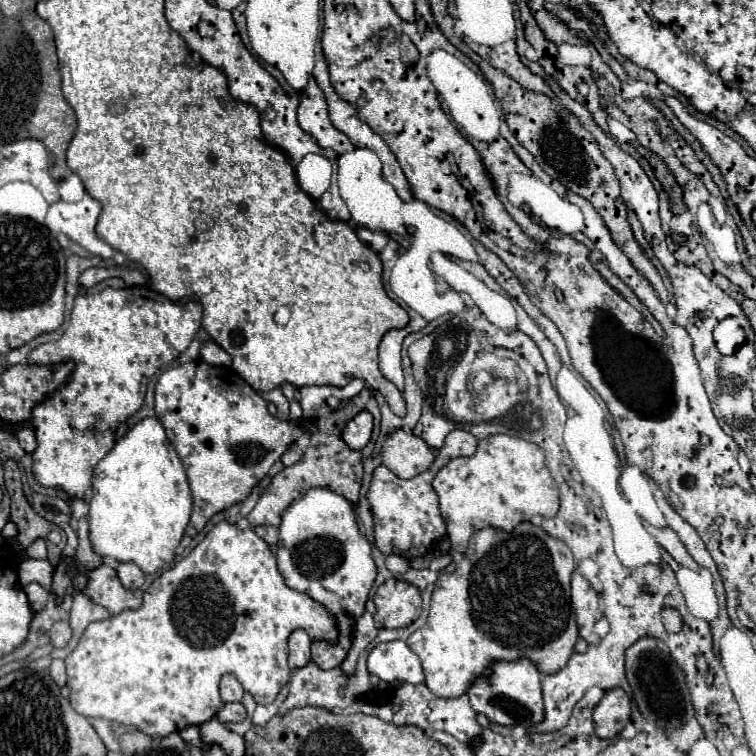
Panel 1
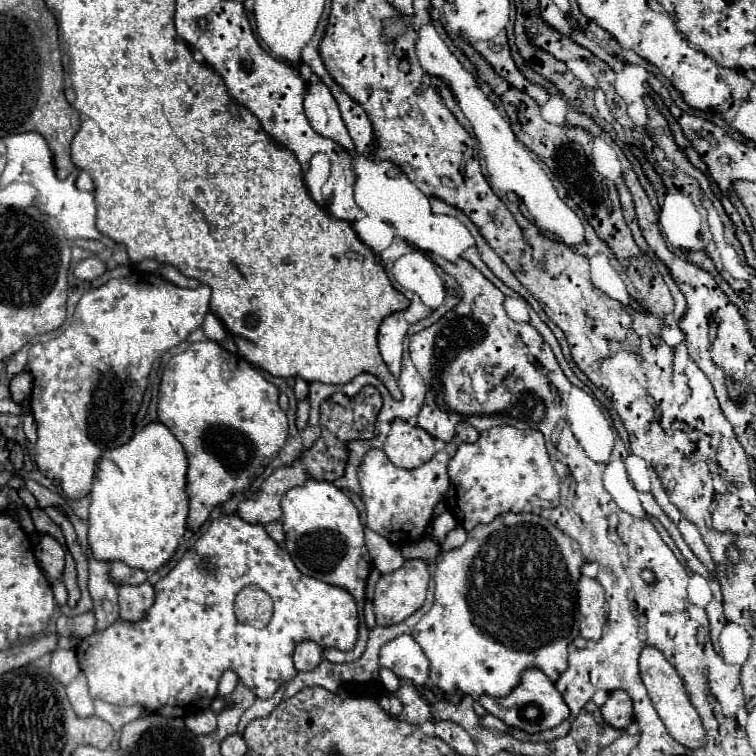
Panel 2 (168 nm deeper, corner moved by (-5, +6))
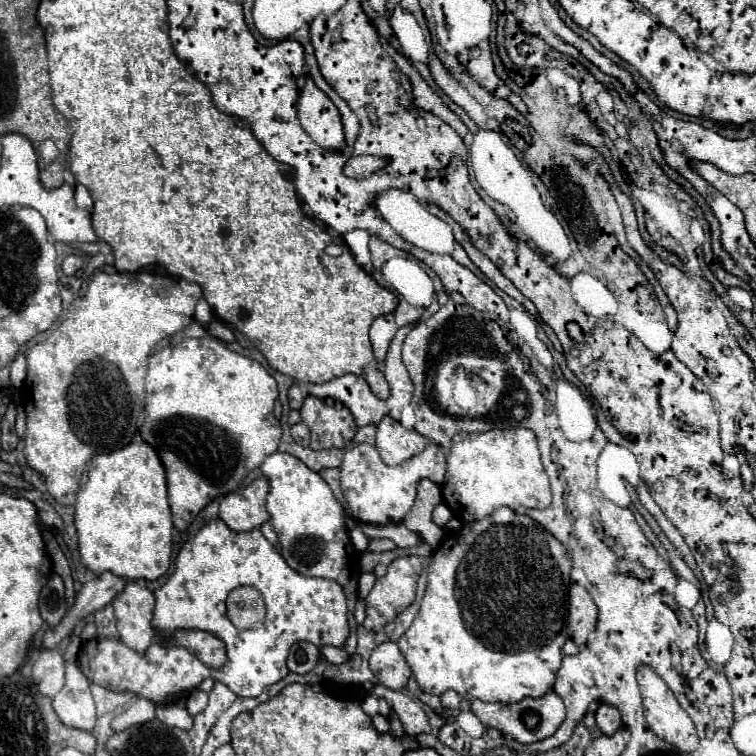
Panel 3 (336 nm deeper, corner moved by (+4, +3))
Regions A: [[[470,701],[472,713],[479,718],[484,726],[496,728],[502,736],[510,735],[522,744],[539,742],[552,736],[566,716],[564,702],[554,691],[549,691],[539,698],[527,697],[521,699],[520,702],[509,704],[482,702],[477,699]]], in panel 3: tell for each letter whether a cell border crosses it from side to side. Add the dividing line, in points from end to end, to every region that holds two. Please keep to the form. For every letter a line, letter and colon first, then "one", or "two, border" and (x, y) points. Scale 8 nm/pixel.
A: one

